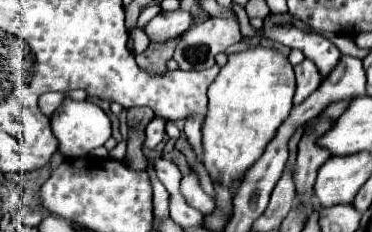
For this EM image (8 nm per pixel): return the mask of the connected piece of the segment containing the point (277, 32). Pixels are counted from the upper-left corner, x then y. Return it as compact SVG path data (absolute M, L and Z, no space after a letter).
M271 26L271 28L261 28L257 30L261 36L275 40L279 44L285 44L289 48L297 48L305 54L305 58L313 60L315 66L319 68L321 78L327 78L329 72L337 66L337 62L341 60L341 52L339 48L327 40L321 34L313 34L313 32L305 32L299 30L297 26Z

